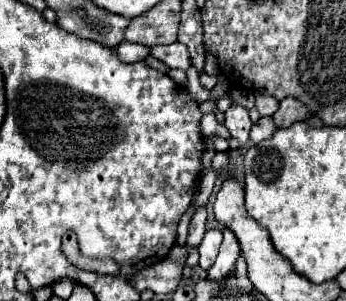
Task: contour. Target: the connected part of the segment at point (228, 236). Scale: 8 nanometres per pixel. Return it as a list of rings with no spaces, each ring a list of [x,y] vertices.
[[[223,228],[223,244],[219,248],[219,256],[215,260],[215,264],[211,266],[211,270],[207,272],[207,280],[209,282],[221,282],[225,276],[229,276],[229,272],[233,270],[237,258],[239,258],[239,246],[237,246],[237,238],[233,236],[231,230]]]

